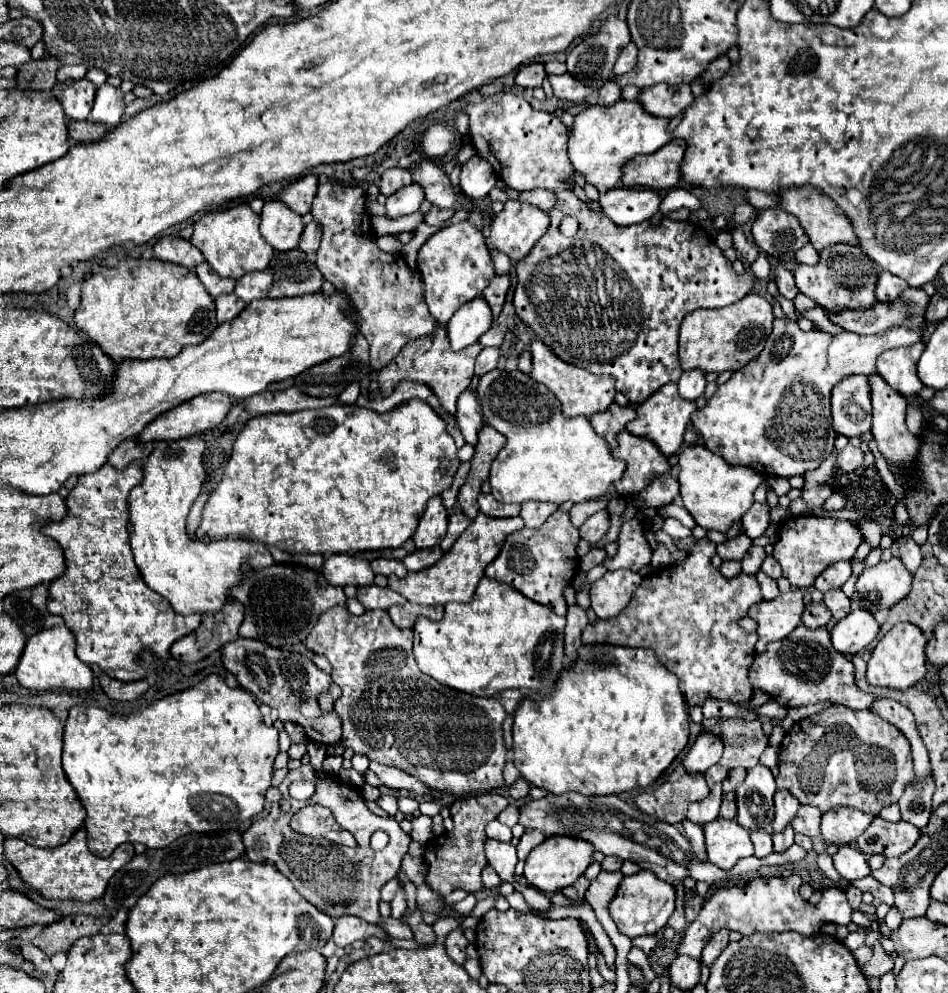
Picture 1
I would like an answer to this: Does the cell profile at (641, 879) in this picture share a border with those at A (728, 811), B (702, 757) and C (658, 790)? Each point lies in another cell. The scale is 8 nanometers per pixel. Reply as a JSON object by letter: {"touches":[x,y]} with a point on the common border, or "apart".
{"A":"apart","B":"apart","C":"apart"}

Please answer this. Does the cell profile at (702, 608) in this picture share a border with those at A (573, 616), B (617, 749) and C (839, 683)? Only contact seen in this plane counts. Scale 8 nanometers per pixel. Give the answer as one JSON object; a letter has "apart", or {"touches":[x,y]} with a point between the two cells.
{"A":{"touches":[582,634]},"B":{"touches":[655,656]},"C":{"touches":[748,672]}}

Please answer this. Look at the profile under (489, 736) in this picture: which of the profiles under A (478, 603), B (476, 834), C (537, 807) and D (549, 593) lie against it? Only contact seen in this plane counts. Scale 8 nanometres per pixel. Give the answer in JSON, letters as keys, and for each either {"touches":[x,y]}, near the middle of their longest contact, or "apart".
{"A":{"touches":[439,681]},"B":{"touches":[477,792]},"C":"apart","D":"apart"}

